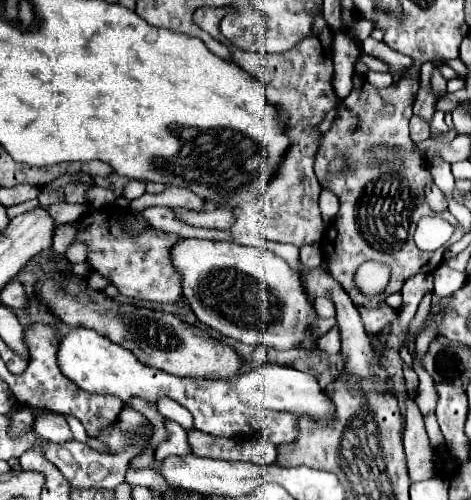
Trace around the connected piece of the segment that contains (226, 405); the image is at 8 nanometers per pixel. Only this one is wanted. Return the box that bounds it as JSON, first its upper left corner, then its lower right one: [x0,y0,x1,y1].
[56,328,298,446]

